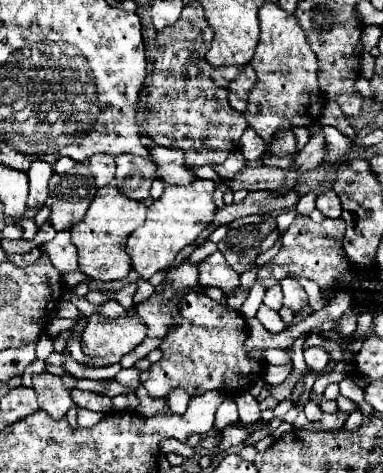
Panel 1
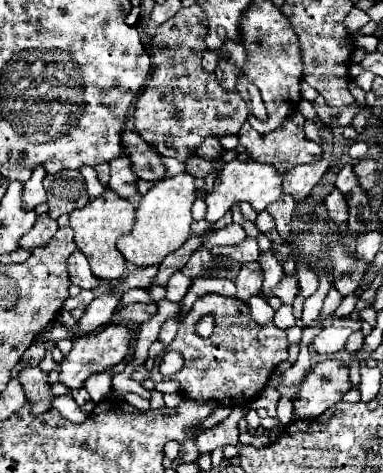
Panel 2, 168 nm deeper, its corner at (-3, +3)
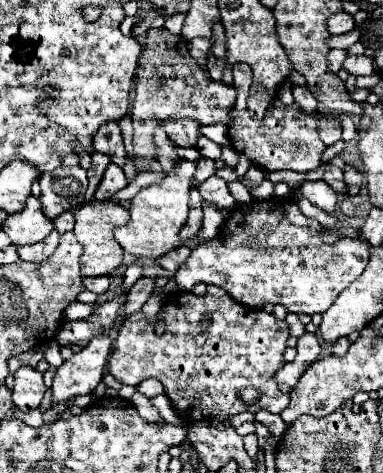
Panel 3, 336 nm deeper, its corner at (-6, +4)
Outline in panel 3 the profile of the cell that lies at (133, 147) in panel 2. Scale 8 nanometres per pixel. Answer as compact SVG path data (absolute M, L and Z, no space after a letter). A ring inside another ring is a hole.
M106 123L96 131L94 139L94 149L102 155L108 155L116 165L124 165L126 155L124 155L124 143L122 143L122 133L118 123Z

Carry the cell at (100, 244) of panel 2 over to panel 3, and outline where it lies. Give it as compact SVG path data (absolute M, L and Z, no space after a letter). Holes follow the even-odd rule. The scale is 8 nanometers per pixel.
M90 201L76 209L76 223L74 223L74 235L78 243L84 247L84 253L80 257L80 275L82 277L98 277L98 275L110 275L114 269L122 265L122 247L116 243L112 231L124 223L128 223L130 215L128 209L114 203L114 201Z

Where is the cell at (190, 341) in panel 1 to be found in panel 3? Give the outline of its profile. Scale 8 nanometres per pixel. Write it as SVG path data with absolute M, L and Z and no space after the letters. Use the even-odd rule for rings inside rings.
M208 285L206 293L200 297L188 291L174 291L164 297L162 309L162 321L166 323L162 335L150 329L150 321L142 311L132 313L120 325L108 361L108 373L122 385L138 385L148 377L160 379L166 397L186 425L210 419L226 421L242 411L256 413L266 409L270 413L280 413L288 407L290 395L280 393L274 381L276 371L284 365L282 355L288 339L286 321L276 321L262 309L244 307L216 285ZM204 315L210 317L208 331L200 329ZM248 385L260 391L260 399L244 407L236 395Z

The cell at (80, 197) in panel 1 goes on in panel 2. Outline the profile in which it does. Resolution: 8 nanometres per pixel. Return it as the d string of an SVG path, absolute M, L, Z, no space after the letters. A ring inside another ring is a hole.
M57 172L49 174L43 180L43 186L47 190L47 204L49 204L49 216L57 220L61 214L71 214L73 210L83 208L89 202L87 186L81 176L81 172Z

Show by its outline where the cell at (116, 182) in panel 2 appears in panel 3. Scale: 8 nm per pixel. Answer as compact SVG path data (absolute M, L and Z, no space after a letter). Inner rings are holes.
M110 163L104 171L104 177L94 193L94 199L98 201L108 201L114 193L118 193L120 189L124 189L128 185L128 179L124 177L122 169L116 165L116 163Z

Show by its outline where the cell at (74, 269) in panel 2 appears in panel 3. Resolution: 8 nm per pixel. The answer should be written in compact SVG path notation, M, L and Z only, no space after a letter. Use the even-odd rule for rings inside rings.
M94 277L94 279L84 279L84 287L88 289L88 291L94 291L94 293L106 293L108 291L108 287L110 287L110 279L108 277Z

